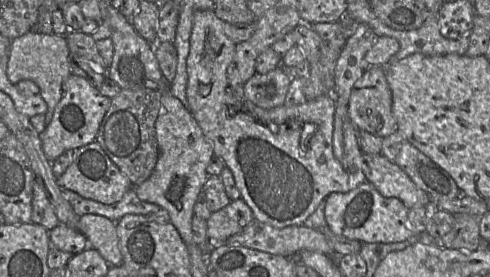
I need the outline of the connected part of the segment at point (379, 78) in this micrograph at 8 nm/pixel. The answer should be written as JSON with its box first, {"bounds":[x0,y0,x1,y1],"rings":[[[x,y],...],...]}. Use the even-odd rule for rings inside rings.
{"bounds":[348,66,397,138],"rings":[[[385,66],[368,67],[356,81],[350,94],[348,118],[358,130],[382,138],[397,130]]]}

